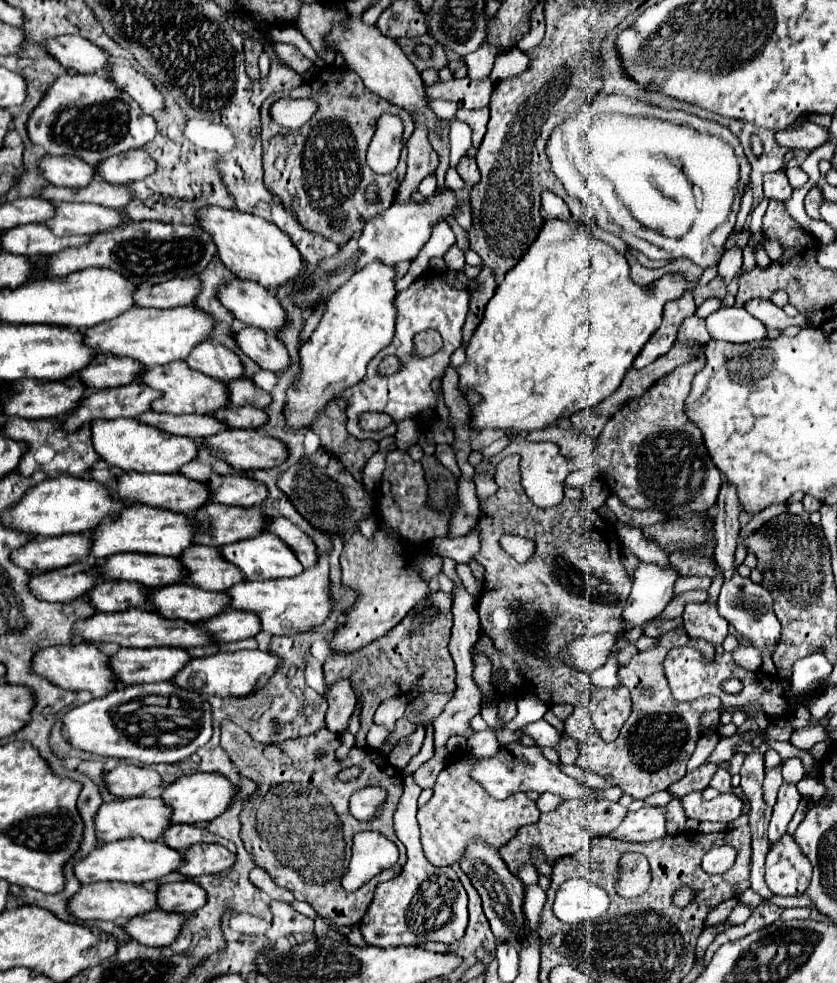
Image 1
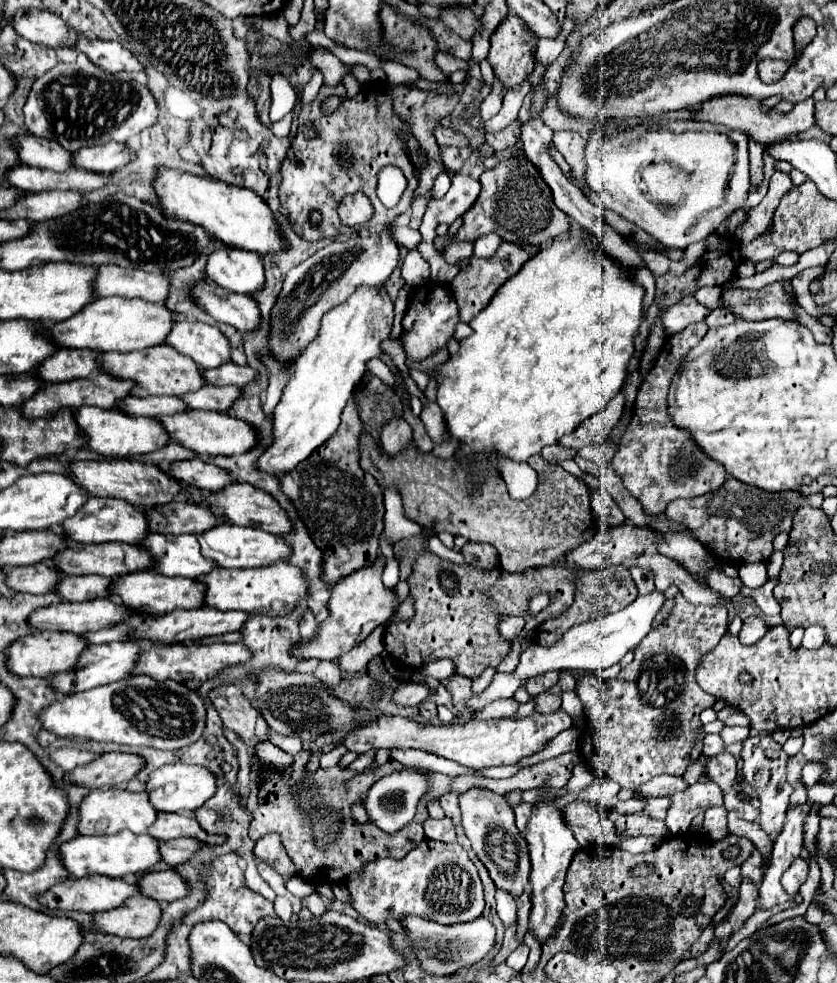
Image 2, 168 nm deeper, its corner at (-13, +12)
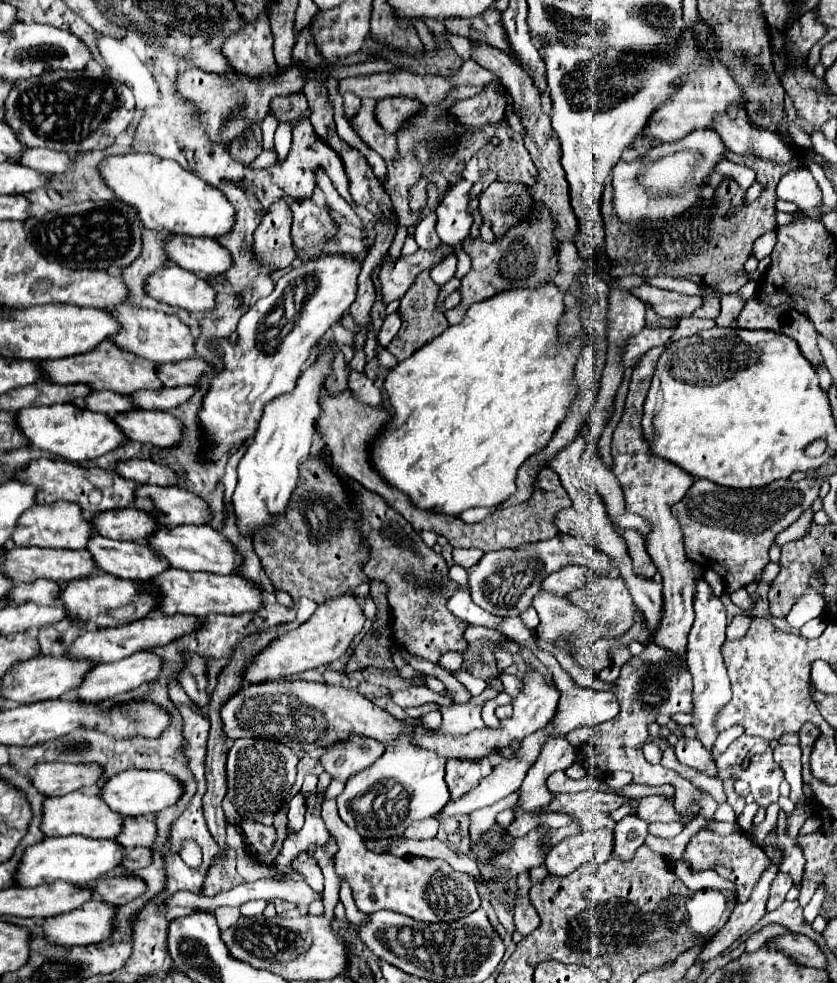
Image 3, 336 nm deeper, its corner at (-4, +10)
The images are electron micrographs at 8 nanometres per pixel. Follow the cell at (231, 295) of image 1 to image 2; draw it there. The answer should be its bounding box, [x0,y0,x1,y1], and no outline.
[205,244,265,296]

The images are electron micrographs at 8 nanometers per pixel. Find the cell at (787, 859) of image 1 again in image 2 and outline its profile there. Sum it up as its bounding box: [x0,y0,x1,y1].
[781,858,809,896]

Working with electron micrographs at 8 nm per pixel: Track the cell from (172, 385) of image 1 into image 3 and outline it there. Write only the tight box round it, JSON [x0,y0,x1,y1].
[40,342,162,394]

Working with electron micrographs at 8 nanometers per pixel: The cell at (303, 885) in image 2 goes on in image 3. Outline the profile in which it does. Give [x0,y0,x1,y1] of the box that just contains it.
[240,900,268,916]

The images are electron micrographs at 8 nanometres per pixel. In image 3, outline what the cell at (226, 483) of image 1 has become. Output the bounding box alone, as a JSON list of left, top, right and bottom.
[116,460,178,486]

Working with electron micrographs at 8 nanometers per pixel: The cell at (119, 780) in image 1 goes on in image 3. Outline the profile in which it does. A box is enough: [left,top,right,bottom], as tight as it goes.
[32,762,102,796]

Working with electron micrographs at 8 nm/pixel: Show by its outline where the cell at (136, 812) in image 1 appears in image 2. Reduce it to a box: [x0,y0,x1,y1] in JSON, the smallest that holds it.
[79,788,155,834]

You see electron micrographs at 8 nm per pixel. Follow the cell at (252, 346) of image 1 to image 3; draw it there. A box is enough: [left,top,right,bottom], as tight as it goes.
[146,264,218,316]

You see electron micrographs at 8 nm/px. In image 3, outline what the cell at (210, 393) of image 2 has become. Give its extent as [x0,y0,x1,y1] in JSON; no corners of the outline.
[130,386,198,412]

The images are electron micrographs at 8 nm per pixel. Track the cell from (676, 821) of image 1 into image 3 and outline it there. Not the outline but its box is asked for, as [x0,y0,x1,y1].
[614,814,648,860]

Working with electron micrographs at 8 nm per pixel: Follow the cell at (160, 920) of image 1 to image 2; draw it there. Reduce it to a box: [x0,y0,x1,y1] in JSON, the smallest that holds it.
[93,894,161,938]

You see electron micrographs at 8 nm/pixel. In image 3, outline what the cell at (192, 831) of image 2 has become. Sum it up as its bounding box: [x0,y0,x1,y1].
[116,816,158,848]

